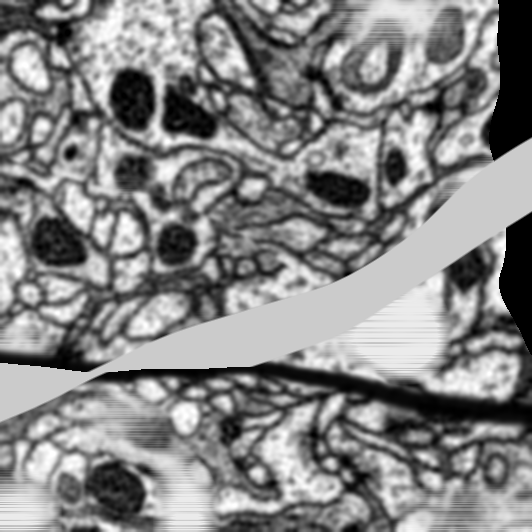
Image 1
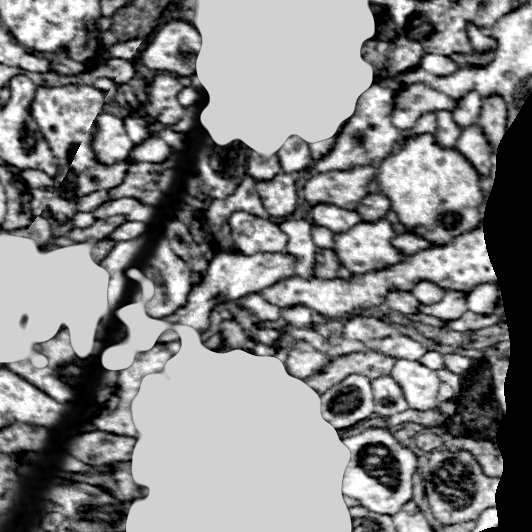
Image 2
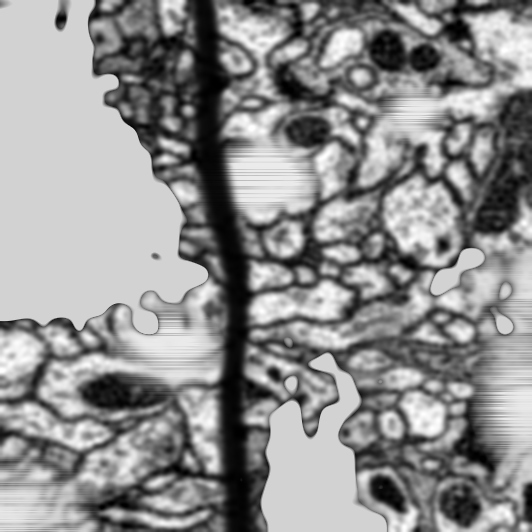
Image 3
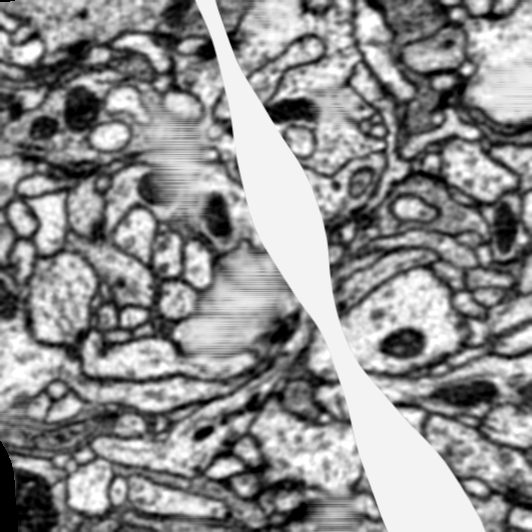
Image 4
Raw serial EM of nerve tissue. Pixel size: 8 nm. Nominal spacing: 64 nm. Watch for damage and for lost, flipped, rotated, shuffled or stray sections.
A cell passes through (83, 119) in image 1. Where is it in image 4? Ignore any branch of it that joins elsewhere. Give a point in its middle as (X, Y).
(161, 190)

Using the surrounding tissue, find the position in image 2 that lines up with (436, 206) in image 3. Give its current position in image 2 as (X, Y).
(446, 187)

